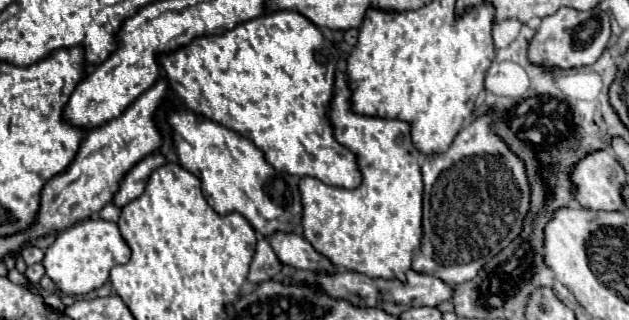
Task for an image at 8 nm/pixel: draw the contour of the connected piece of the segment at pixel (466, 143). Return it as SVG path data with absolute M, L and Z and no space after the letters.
M493 107L487 113L475 117L475 121L463 127L451 147L443 153L421 153L419 165L423 173L423 229L425 237L421 239L421 253L413 261L417 273L427 273L441 277L449 283L465 283L473 279L485 263L501 253L513 239L523 231L523 221L531 211L531 183L527 177L525 161L491 129Z

